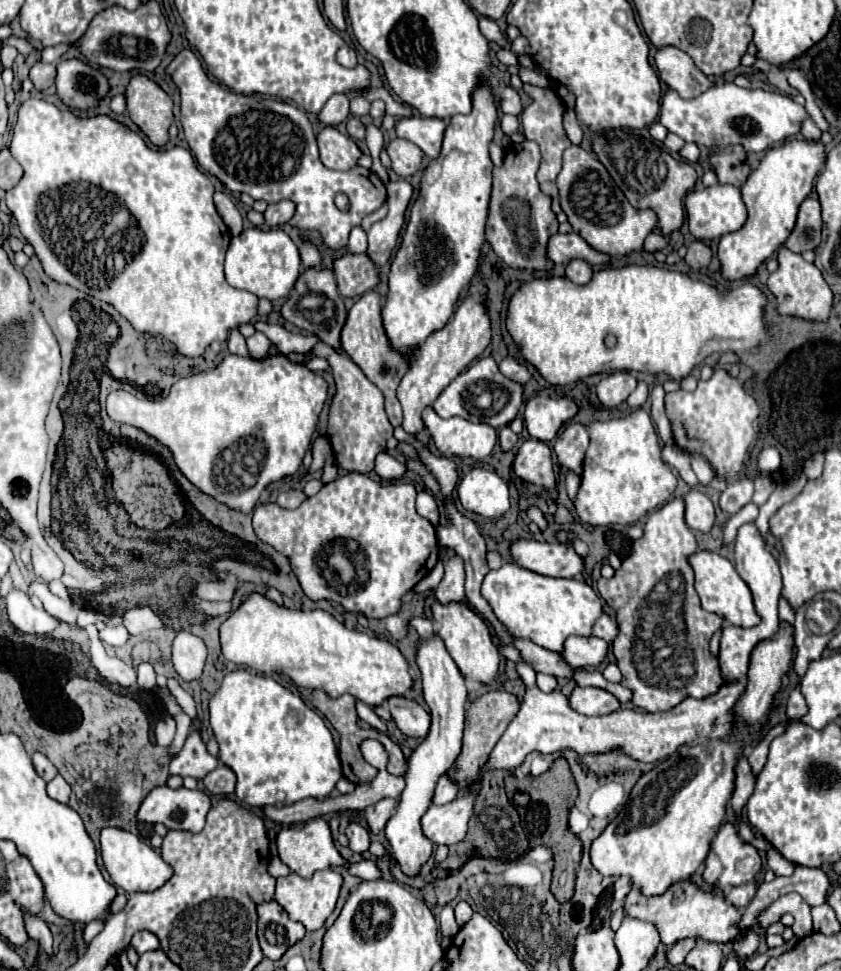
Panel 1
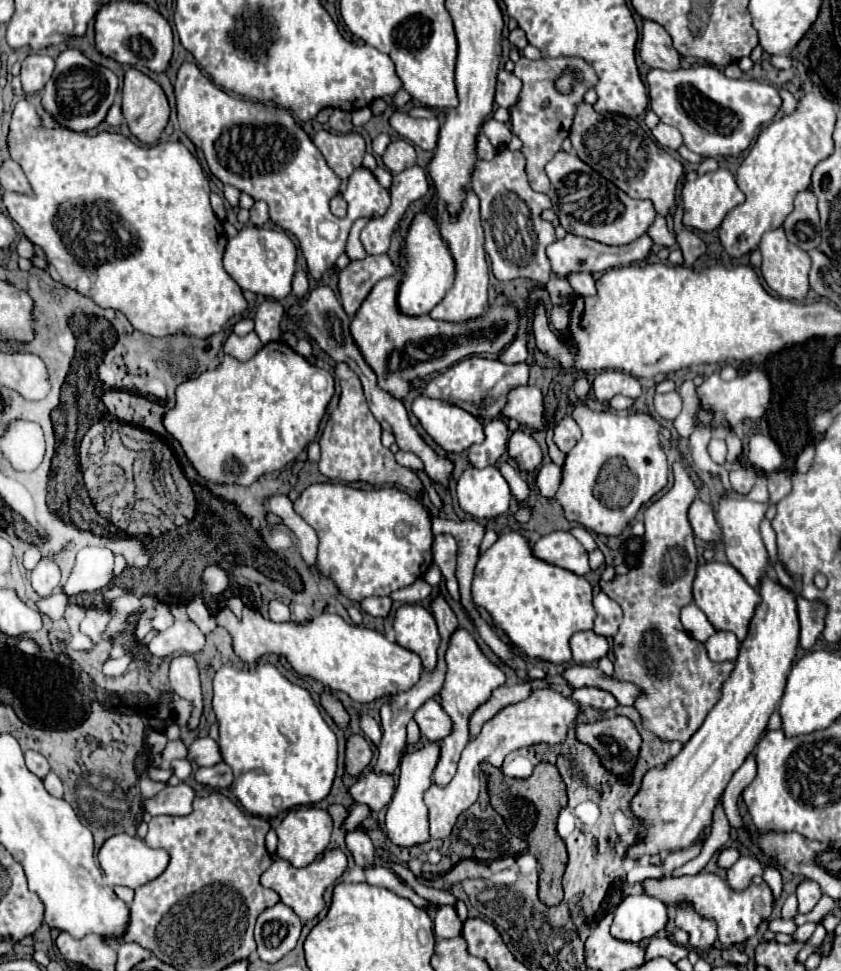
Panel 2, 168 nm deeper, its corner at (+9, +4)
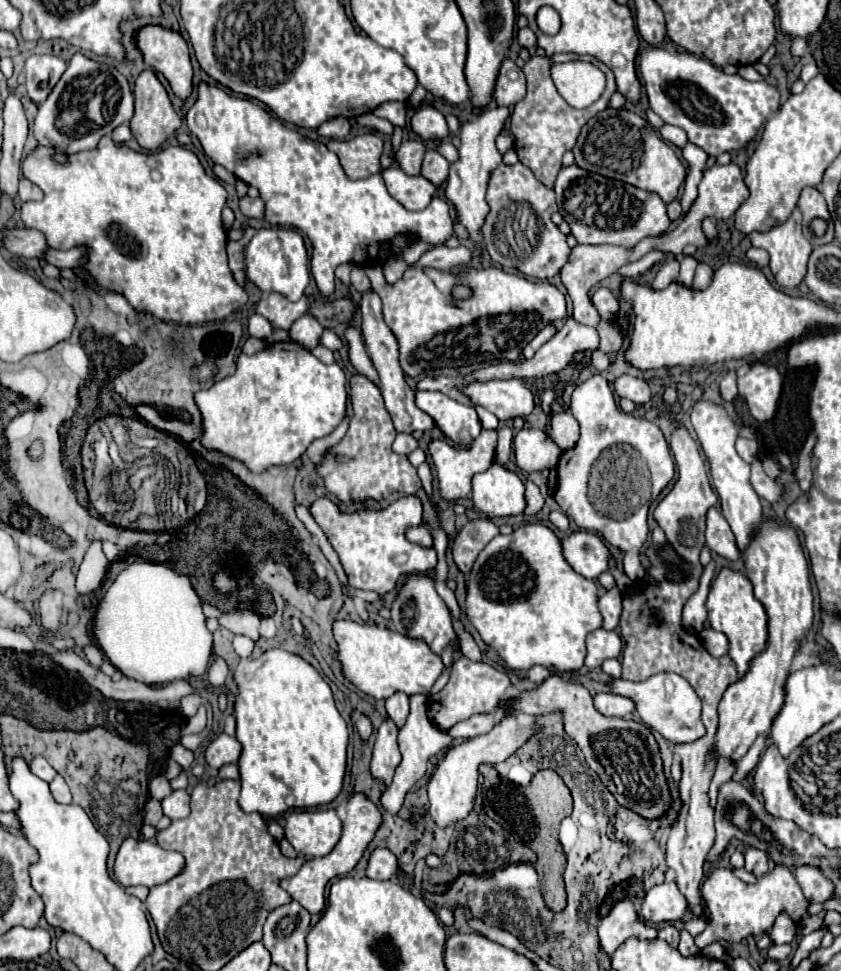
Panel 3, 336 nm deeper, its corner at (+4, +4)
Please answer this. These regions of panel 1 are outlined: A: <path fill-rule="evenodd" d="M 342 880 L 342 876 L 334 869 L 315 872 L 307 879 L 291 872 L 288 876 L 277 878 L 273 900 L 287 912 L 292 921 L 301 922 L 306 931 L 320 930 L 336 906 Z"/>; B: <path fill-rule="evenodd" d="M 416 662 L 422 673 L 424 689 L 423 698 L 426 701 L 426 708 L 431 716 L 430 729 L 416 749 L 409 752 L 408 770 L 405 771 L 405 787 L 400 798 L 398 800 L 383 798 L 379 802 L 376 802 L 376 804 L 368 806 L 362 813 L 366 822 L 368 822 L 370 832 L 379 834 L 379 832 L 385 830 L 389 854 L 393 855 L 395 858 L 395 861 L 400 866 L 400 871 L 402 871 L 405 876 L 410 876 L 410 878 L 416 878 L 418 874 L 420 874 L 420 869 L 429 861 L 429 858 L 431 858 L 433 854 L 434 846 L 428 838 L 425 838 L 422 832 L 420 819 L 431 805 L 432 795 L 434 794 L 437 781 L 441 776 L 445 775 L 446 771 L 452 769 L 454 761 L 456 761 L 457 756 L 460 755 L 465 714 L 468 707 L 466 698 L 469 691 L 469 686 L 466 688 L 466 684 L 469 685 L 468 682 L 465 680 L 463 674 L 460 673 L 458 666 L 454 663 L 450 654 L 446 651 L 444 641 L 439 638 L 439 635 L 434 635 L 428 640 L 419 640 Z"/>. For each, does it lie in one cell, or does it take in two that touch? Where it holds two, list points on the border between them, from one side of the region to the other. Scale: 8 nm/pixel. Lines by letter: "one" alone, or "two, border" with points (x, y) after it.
A: one
B: two, border (398, 800), (394, 812), (385, 823), (385, 829)

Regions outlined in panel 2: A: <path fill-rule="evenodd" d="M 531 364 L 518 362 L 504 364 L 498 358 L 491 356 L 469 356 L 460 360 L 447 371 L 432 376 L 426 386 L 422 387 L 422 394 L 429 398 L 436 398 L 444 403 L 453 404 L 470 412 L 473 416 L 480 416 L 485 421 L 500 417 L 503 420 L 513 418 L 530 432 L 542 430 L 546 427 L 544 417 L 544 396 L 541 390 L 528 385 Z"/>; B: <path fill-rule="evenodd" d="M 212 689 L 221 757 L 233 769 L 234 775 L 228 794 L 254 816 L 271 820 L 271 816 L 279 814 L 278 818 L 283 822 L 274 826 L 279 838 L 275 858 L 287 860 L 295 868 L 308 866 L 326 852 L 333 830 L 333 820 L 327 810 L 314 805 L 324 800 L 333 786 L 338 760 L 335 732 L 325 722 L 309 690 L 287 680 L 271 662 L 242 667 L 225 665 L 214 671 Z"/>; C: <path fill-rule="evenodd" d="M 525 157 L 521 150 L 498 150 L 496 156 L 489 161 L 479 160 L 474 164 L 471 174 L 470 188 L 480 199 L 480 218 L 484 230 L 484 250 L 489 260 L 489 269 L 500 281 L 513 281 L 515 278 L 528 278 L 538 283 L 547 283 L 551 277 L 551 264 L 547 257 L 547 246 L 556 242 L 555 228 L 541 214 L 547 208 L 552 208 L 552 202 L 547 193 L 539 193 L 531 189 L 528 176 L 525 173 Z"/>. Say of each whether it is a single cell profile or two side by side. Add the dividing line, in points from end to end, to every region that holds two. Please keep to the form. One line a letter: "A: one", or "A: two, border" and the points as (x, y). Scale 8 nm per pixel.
A: two, border (527, 385), (517, 385), (506, 394), (506, 399), (499, 412), (500, 416)
B: two, border (313, 806), (295, 806), (280, 816)
C: one

